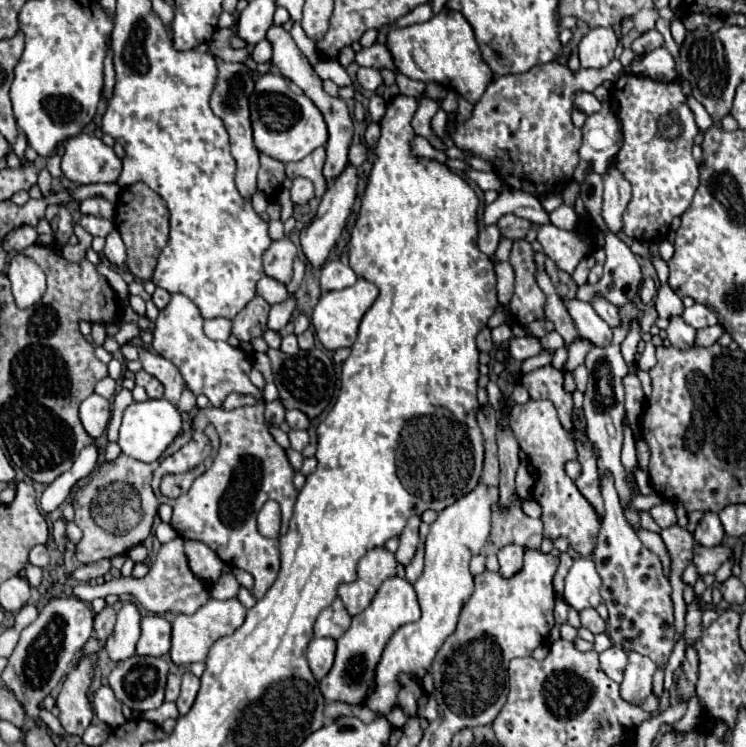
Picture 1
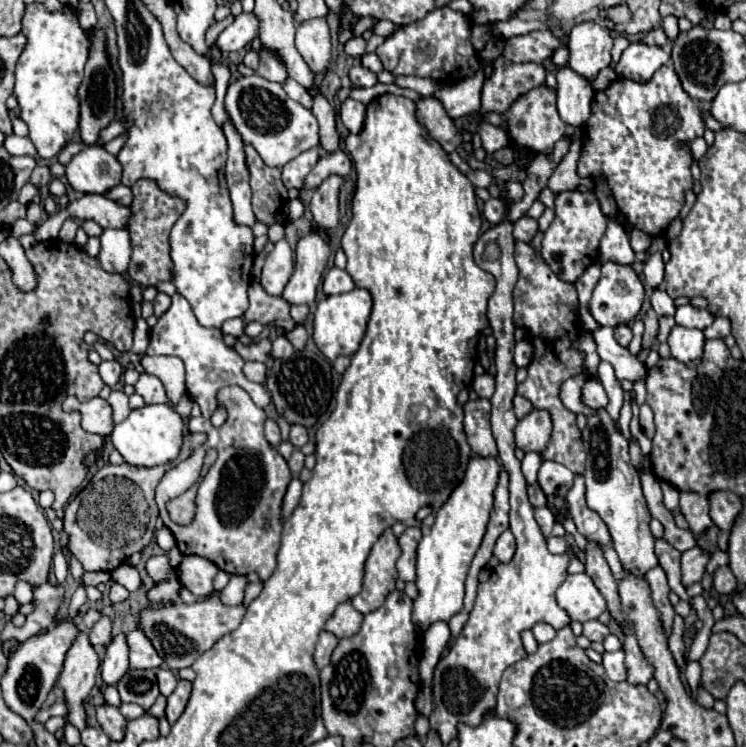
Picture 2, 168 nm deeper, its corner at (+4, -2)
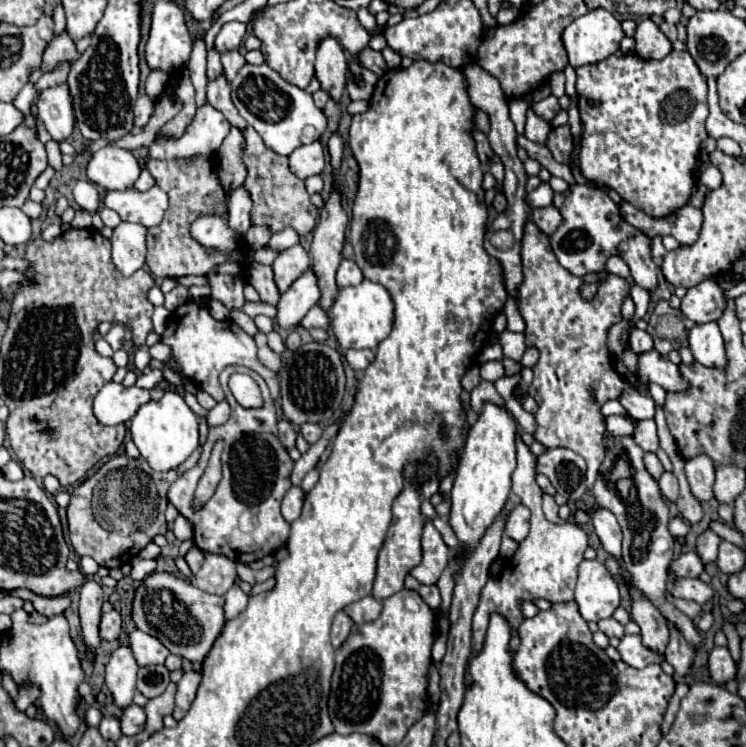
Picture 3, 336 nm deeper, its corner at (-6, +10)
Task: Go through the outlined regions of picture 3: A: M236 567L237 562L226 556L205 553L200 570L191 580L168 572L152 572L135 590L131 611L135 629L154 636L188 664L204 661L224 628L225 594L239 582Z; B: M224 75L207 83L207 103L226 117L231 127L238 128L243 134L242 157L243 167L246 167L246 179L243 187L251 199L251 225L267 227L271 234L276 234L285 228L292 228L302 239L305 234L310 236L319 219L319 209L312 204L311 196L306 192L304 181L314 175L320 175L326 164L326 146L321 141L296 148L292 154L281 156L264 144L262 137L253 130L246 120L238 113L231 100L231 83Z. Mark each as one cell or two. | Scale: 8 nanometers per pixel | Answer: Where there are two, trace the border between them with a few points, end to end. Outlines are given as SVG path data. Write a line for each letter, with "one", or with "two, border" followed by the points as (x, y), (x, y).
A: two, border (190, 581), (203, 591), (224, 597)
B: two, border (287, 156), (288, 167), (304, 180)

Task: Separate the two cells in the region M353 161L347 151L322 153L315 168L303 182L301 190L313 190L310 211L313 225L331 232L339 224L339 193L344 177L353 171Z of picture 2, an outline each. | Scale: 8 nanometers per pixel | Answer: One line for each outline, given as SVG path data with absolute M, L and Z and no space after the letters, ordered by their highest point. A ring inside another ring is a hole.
M336 150L333 154L322 153L315 168L312 168L303 182L301 190L315 190L330 174L346 177L353 171L353 161L347 151Z
M330 174L313 191L310 211L316 228L331 232L339 224L339 193L343 182L344 177Z

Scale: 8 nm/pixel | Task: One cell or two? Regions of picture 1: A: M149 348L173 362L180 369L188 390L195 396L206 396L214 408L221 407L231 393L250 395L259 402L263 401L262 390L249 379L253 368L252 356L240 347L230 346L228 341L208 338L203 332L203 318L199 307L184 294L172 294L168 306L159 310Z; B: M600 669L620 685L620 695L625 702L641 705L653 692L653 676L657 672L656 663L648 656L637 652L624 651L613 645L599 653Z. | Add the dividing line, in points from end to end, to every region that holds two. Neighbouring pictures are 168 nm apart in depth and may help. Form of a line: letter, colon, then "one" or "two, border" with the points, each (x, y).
A: one
B: two, border (627, 653), (627, 661), (620, 683)

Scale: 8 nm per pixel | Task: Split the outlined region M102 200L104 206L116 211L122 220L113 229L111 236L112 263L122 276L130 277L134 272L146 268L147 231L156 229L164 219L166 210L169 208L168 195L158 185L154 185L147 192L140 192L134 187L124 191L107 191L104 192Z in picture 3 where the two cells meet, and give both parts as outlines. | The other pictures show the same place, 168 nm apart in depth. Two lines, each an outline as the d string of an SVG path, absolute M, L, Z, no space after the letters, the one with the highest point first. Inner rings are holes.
M158 185L147 192L130 188L129 190L112 190L104 192L103 204L120 215L122 221L142 224L147 230L156 229L164 219L169 198Z
M122 221L113 229L111 236L111 260L122 276L130 277L134 272L146 268L147 229L142 224Z

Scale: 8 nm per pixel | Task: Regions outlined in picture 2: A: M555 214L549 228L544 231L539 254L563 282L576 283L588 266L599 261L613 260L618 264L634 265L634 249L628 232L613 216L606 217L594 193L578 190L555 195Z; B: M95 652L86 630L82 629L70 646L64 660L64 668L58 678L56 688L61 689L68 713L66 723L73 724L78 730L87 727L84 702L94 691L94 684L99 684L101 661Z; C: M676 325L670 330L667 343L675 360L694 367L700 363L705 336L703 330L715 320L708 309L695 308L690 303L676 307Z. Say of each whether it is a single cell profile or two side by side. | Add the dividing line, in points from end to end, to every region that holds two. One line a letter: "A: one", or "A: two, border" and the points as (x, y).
A: two, border (607, 217), (605, 228), (598, 244), (598, 260)
B: one
C: two, border (676, 324), (689, 328), (702, 331)

